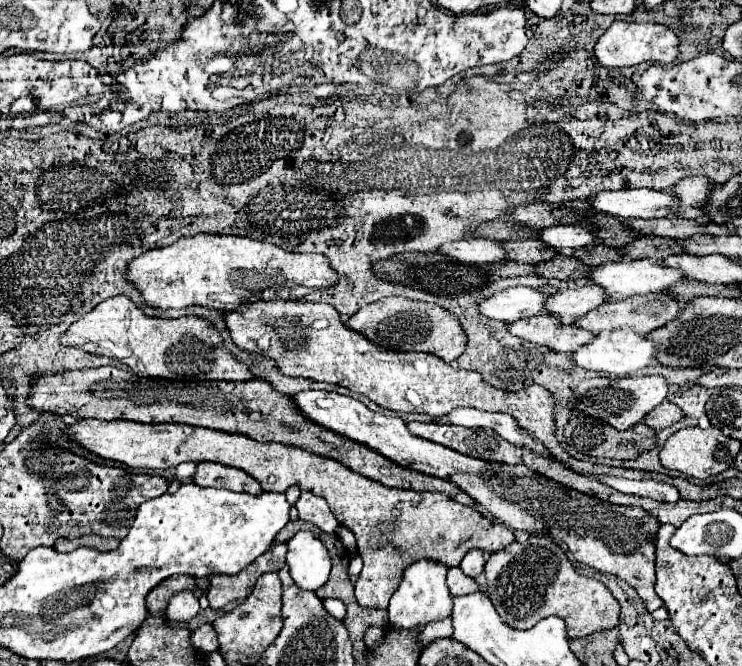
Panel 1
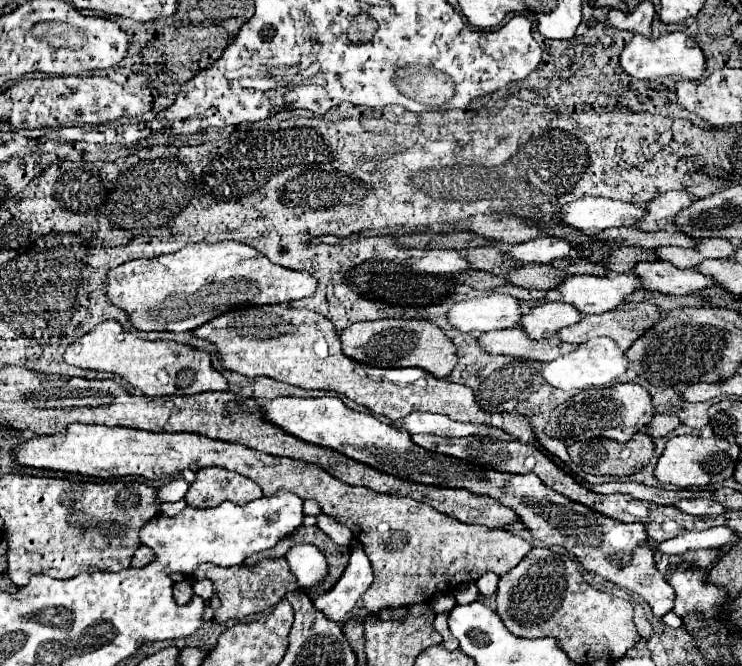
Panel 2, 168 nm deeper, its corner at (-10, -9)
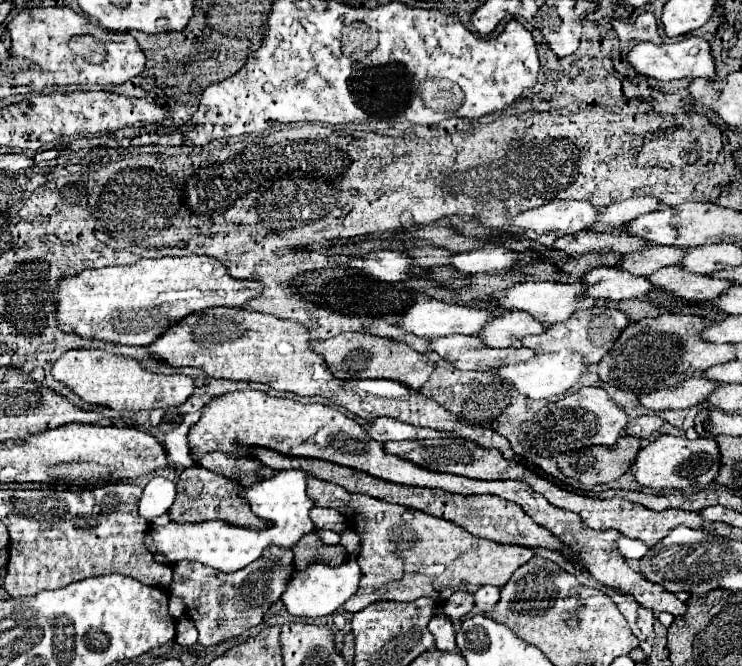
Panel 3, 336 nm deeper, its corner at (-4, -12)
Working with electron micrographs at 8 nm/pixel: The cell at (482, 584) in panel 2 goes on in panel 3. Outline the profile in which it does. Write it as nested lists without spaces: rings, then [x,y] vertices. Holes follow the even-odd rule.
[[[482,586],[476,592],[476,608],[482,614],[490,614],[498,600],[500,600],[500,590],[496,586]]]

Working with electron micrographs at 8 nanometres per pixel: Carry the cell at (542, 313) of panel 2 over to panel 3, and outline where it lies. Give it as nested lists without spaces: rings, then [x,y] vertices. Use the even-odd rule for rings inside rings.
[[[504,312],[486,322],[486,328],[476,336],[490,348],[510,348],[520,346],[520,340],[530,334],[544,332],[546,326],[534,320],[526,312]]]

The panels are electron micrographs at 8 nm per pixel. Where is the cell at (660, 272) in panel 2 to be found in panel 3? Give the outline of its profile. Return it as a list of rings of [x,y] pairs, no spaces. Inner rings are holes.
[[[592,268],[582,276],[586,298],[604,298],[604,300],[630,300],[644,296],[652,290],[652,284],[642,276],[632,276],[626,270],[618,268]]]

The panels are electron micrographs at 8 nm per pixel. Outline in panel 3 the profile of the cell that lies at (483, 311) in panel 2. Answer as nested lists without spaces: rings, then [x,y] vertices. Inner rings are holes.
[[[418,300],[406,308],[398,320],[404,332],[420,338],[438,338],[452,334],[476,334],[490,320],[484,308],[466,308],[438,300]]]

